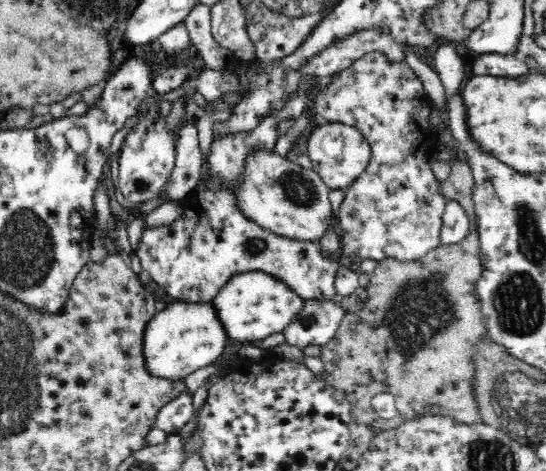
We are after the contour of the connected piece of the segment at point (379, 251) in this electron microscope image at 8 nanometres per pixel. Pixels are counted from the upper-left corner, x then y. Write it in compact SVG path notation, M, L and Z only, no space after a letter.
M372 51L372 53L364 55L362 59L354 61L350 69L344 69L344 71L340 71L338 75L334 75L332 81L317 93L313 101L313 112L322 117L323 122L344 122L346 125L354 125L356 128L362 130L362 134L364 134L364 137L366 137L366 140L368 140L370 146L372 146L372 159L370 159L368 168L346 189L345 198L342 203L340 203L338 209L338 224L342 228L340 253L342 253L344 257L349 257L350 259L356 257L357 260L362 258L380 261L386 258L394 258L399 259L399 261L416 261L424 257L428 251L441 245L440 229L442 229L442 214L448 199L441 192L441 183L435 180L431 170L431 164L427 159L436 141L435 131L430 124L432 118L428 114L431 104L431 100L426 94L422 82L414 73L414 70L412 70L407 63L394 63L390 61L388 56L380 51Z

